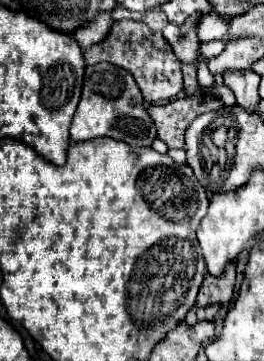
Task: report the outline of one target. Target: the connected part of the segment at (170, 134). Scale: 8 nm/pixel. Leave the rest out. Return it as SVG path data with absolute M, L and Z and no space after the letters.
M196 93L190 97L178 97L172 99L172 103L164 105L152 105L148 107L150 117L156 125L156 135L162 139L168 147L184 147L184 131L186 127L202 113L206 111L218 111L224 103L208 93Z

